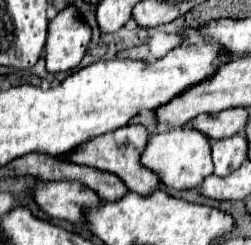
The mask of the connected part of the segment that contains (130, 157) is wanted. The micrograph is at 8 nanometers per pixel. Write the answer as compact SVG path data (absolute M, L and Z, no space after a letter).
M125 125L117 131L105 133L97 139L89 139L83 145L75 147L75 151L67 157L67 161L77 163L77 165L89 165L89 167L113 173L125 183L125 187L129 191L137 191L139 195L149 195L151 191L155 191L159 187L159 179L157 179L157 175L153 175L153 171L147 171L139 163L139 157L141 157L141 151L145 149L145 145L147 145L145 127L143 125Z

